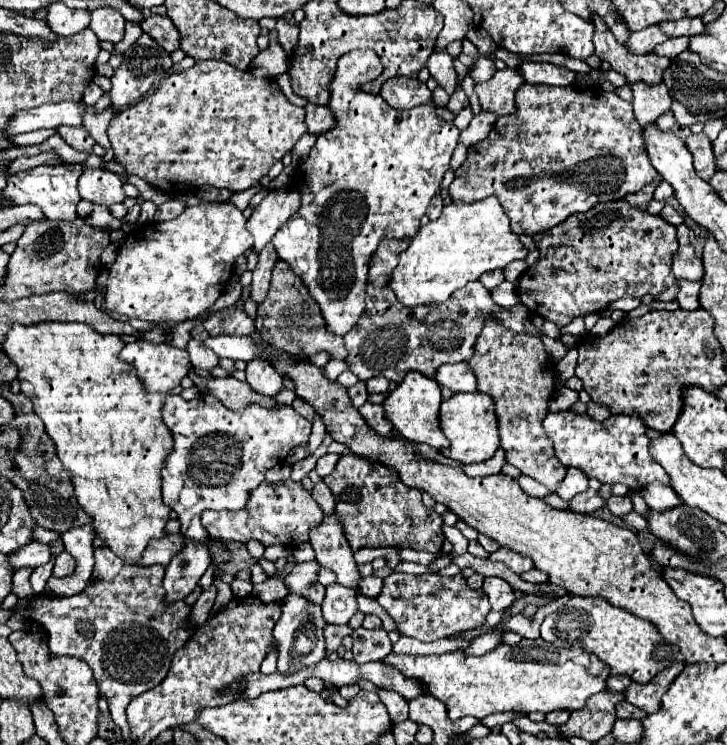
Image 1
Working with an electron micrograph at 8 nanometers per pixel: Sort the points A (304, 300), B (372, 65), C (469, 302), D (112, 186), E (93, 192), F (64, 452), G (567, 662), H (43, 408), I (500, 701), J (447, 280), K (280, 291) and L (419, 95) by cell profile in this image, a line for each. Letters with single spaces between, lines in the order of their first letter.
A K
B
C
D E
F H
G I
J
L

